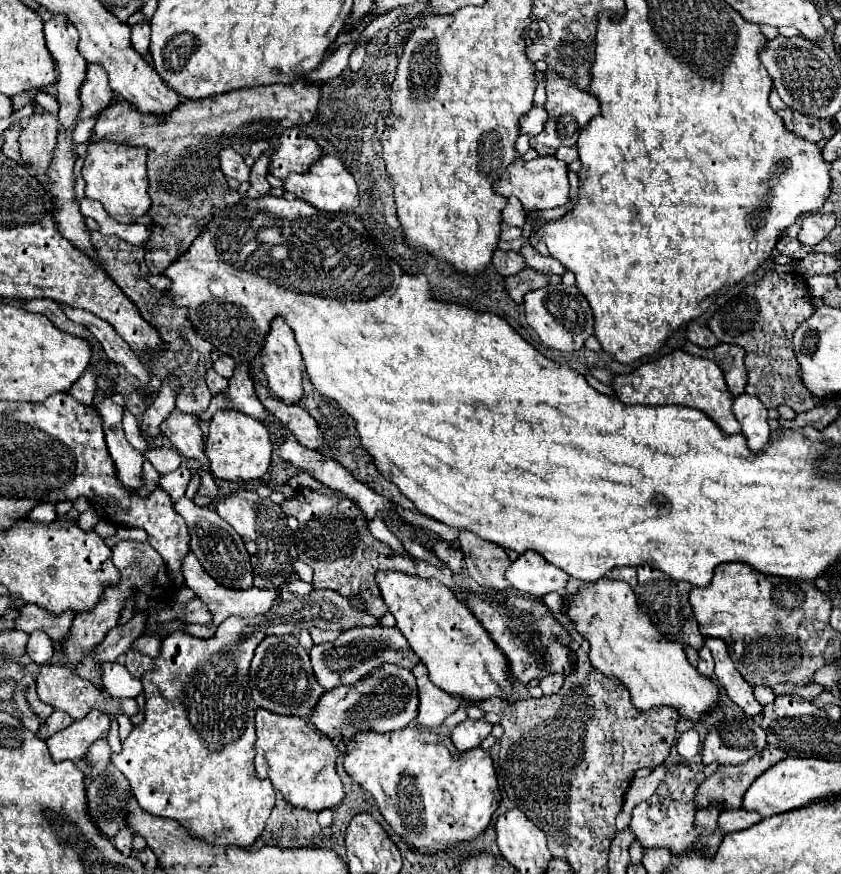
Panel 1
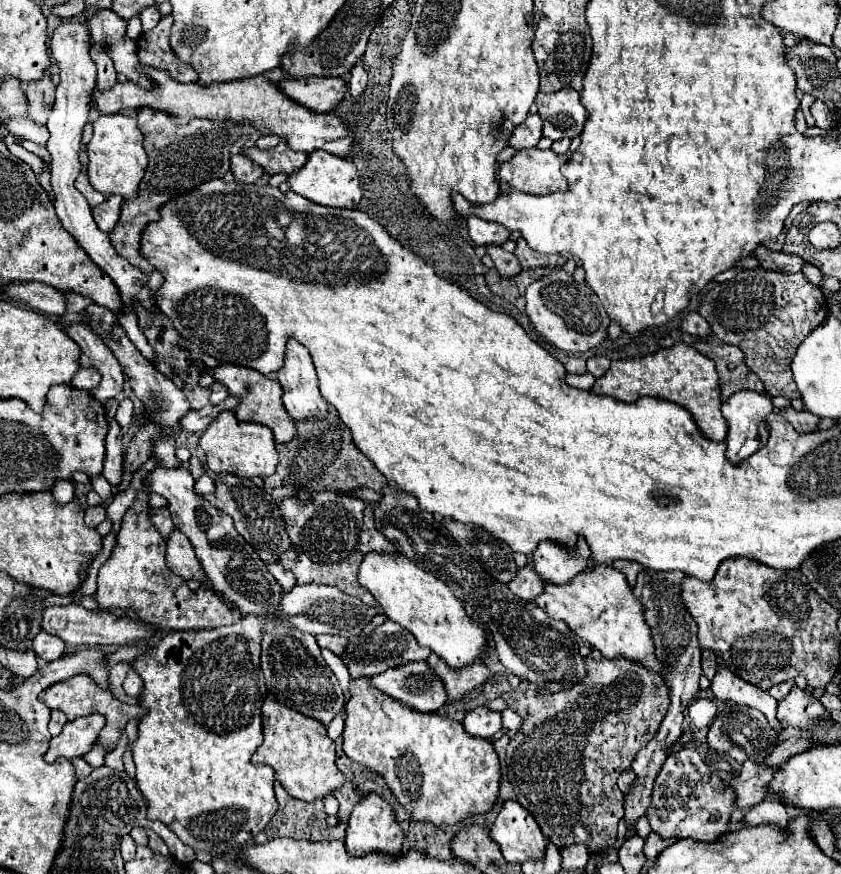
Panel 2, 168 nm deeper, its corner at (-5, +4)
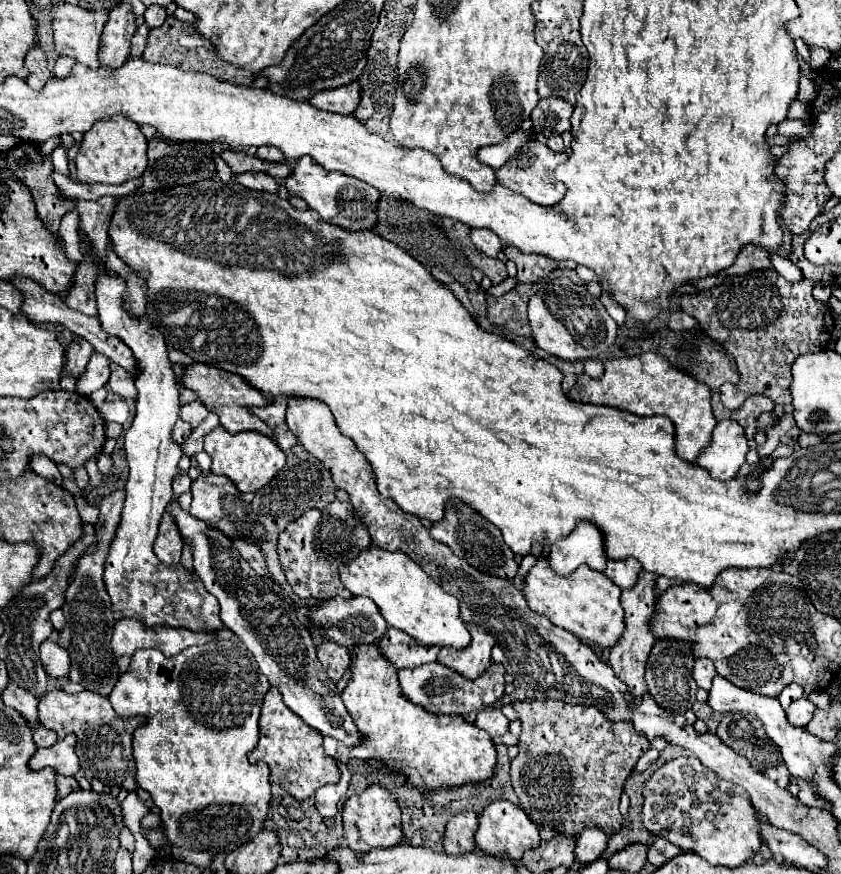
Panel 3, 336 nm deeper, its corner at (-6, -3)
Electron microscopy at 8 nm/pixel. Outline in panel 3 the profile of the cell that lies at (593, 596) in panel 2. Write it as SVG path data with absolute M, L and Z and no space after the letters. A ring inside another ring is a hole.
M540 555L524 577L522 593L532 611L546 615L558 627L570 629L584 643L590 641L602 649L608 649L618 643L618 637L624 631L620 589L604 573L592 571L586 565L578 567L570 575L558 575L552 571L548 557Z

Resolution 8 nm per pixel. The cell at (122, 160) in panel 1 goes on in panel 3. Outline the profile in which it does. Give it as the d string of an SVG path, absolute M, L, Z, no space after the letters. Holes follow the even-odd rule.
M124 115L102 119L82 137L80 151L76 155L78 181L80 183L120 185L120 183L140 177L148 165L146 147L148 147L148 139L142 135L138 123L126 119Z

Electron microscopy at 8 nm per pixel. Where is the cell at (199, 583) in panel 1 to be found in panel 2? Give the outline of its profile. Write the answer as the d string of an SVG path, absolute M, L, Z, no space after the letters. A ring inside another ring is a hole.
M175 530L169 540L167 540L167 566L183 576L185 580L197 580L201 586L207 586L209 590L213 590L211 580L205 576L205 570L201 568L199 558L195 556L195 550L189 542L189 538L185 538L185 534L181 534L179 530Z

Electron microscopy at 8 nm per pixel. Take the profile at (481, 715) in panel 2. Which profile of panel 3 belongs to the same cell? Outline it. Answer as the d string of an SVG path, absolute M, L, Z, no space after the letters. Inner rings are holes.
M484 709L478 713L474 725L478 729L484 729L486 733L490 733L490 737L498 737L498 735L504 735L508 731L508 719L504 717L504 713L500 709Z

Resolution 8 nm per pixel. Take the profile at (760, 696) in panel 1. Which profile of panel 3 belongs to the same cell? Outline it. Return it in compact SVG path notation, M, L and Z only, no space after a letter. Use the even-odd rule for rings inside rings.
M790 683L788 687L784 687L782 689L782 693L778 695L778 701L780 701L780 705L786 709L792 701L796 701L796 699L800 699L804 695L804 689L800 687L800 685L794 685L794 683Z

